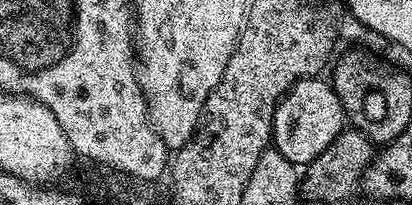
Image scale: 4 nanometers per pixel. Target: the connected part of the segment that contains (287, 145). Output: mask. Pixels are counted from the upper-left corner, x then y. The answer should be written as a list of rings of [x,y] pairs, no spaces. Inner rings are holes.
[[[324,78],[300,80],[281,98],[272,119],[271,143],[290,163],[307,166],[346,127],[344,107],[331,83]]]

